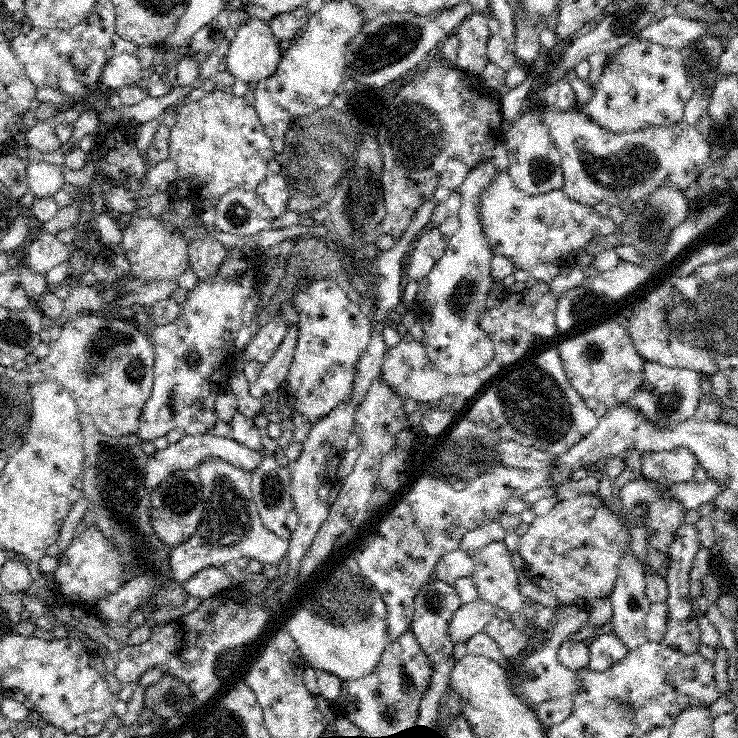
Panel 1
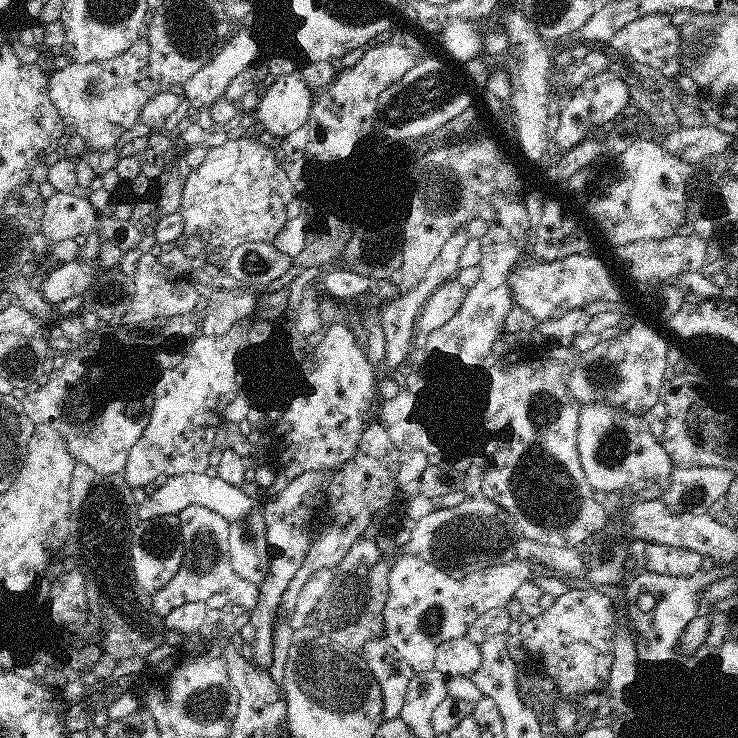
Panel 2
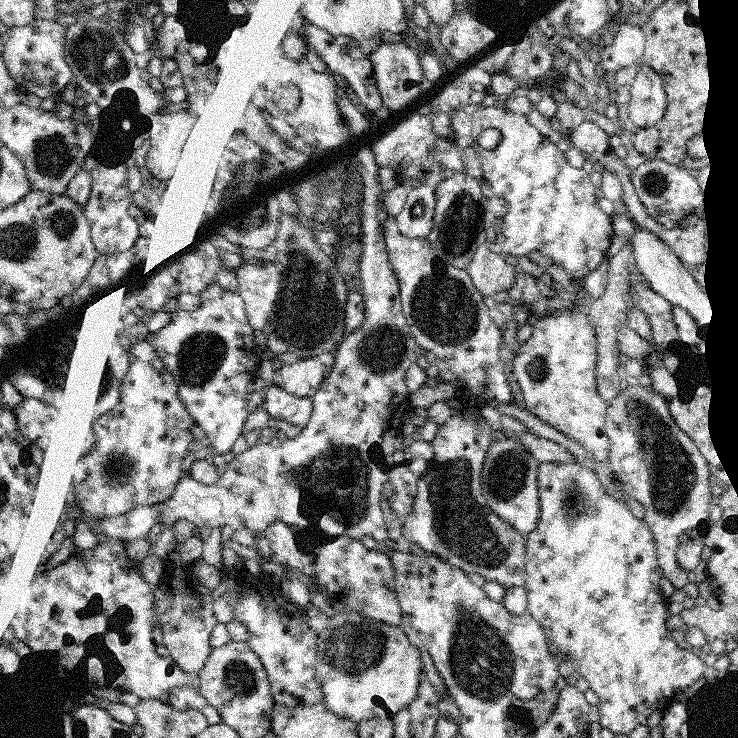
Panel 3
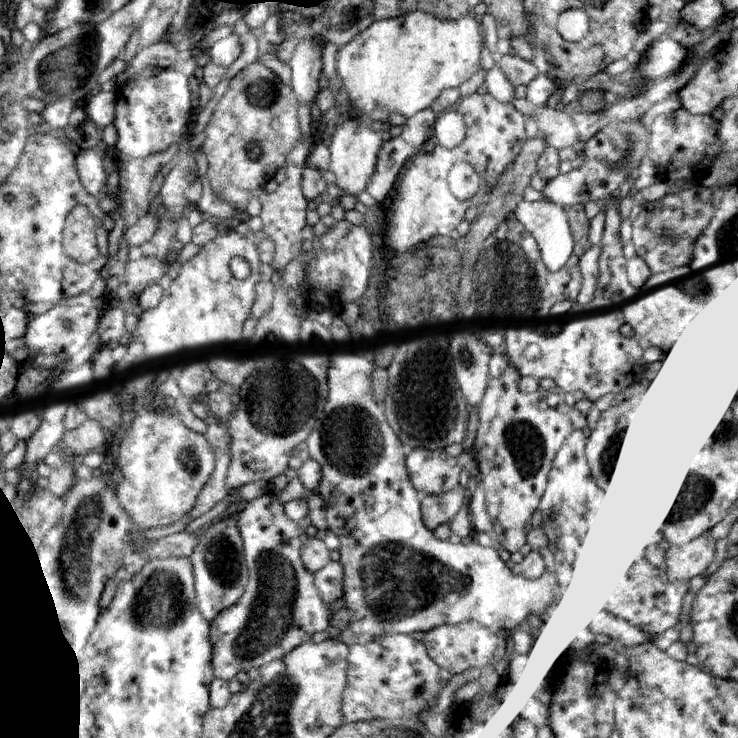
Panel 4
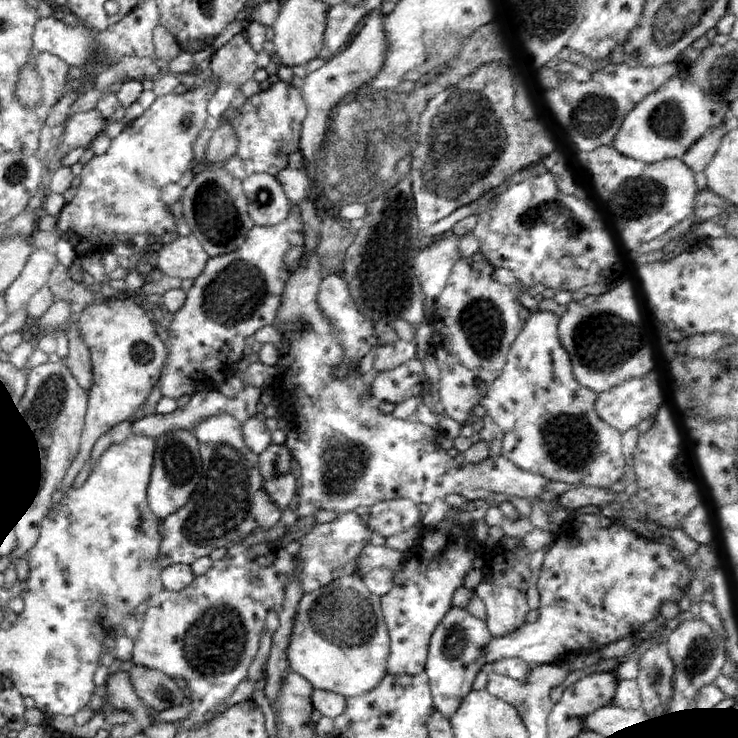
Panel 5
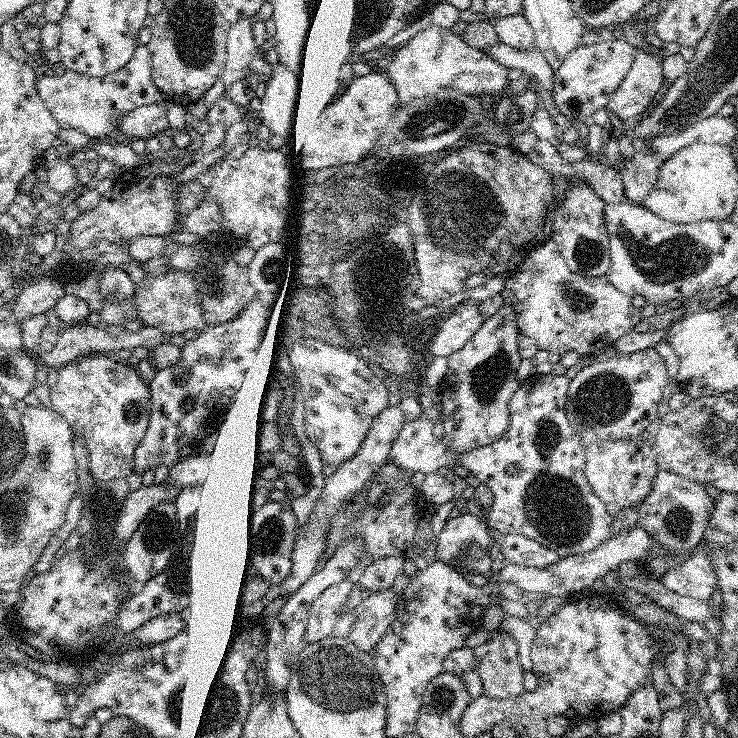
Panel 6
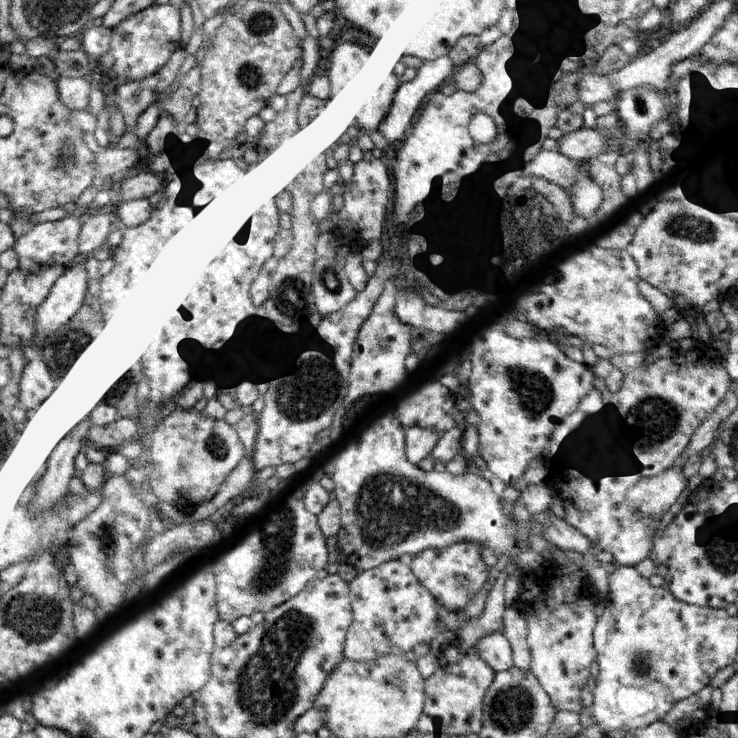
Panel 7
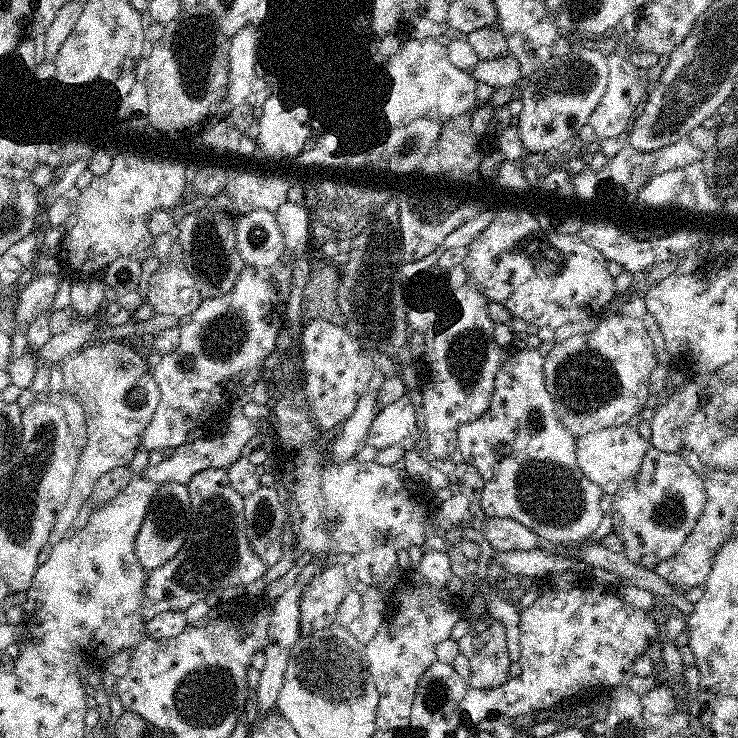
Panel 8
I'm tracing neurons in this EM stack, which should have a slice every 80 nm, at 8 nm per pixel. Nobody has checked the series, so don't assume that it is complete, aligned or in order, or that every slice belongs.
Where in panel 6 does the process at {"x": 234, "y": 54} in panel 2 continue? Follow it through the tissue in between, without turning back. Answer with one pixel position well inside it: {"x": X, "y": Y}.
{"x": 244, "y": 59}

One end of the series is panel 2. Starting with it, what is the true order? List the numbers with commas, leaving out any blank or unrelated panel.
2, 1, 6, 8, 5, 3, 4, 7

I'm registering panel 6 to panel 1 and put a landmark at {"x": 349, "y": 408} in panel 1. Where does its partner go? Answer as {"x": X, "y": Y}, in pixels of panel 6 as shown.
{"x": 357, "y": 469}

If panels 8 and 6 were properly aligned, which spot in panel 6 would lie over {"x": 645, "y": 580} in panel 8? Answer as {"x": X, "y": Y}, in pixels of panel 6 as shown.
{"x": 660, "y": 596}

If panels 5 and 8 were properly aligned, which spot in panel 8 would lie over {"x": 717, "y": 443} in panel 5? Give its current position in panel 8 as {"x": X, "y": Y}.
{"x": 735, "y": 483}

